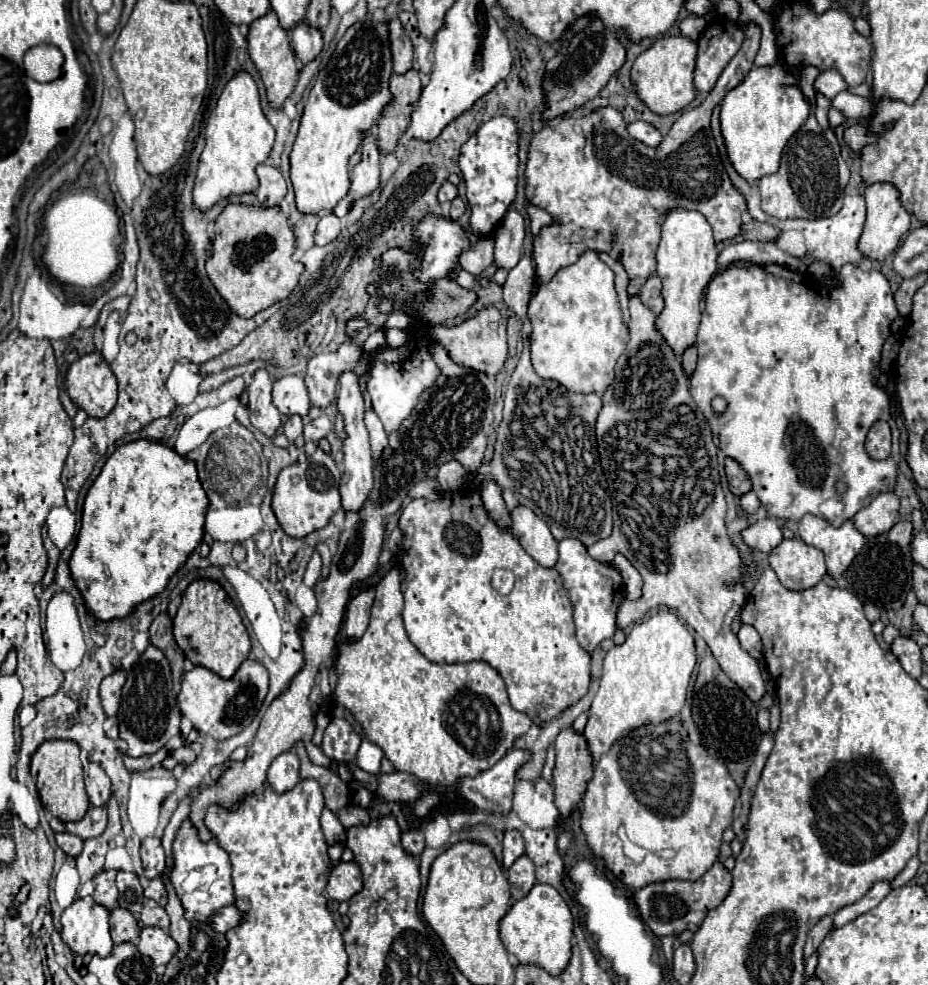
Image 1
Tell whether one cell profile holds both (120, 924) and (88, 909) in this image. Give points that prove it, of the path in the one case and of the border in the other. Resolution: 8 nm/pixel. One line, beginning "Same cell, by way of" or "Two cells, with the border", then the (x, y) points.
Two cells, with the border (110, 912), (110, 934), (114, 945)

